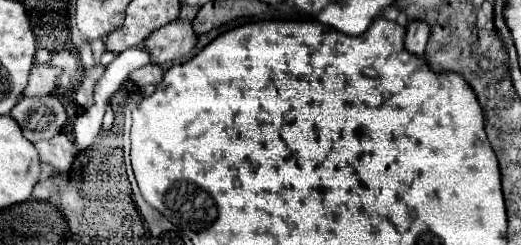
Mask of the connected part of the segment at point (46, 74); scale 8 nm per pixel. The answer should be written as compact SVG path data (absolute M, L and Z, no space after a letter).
M33 65L31 75L29 75L29 83L23 91L25 97L47 97L53 93L55 89L55 75L59 73L59 69L51 67L51 65Z

